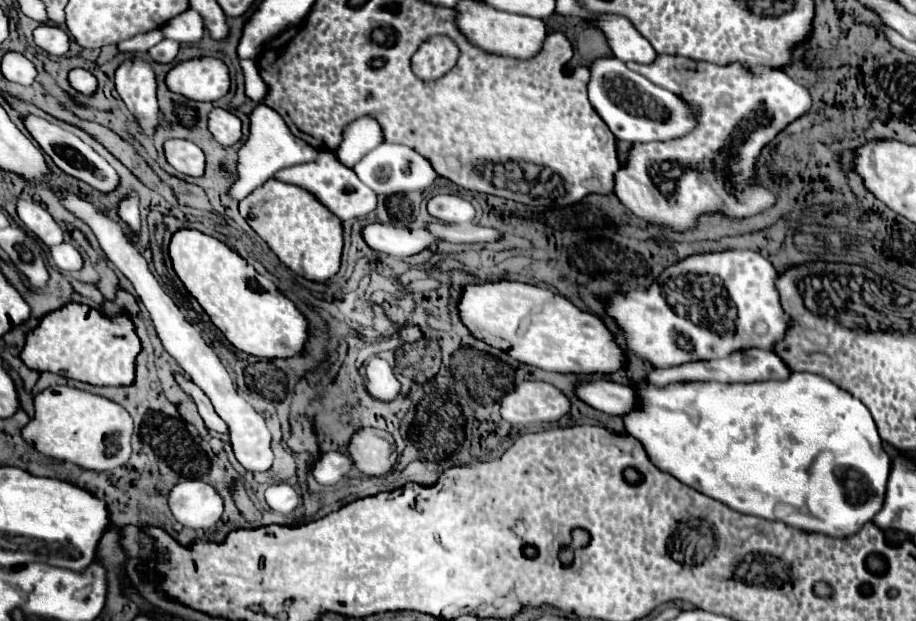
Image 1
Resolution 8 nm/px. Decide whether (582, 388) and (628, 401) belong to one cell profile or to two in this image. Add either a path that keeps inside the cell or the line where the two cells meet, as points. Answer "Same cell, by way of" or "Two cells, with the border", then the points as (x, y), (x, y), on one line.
Same cell, by way of (606, 400)

